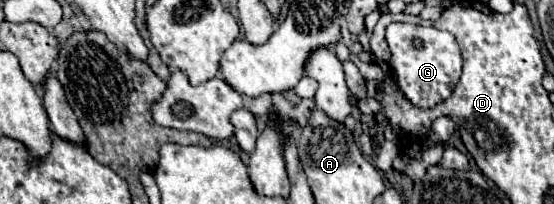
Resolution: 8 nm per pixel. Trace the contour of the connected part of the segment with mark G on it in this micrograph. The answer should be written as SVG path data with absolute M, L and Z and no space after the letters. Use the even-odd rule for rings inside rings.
M389 23L385 33L389 51L391 51L391 67L397 77L397 85L403 95L411 101L411 105L421 109L431 109L443 103L457 85L461 77L461 51L455 37L449 31L441 31L435 27L421 27L411 23ZM421 37L425 47L415 49L413 39Z

